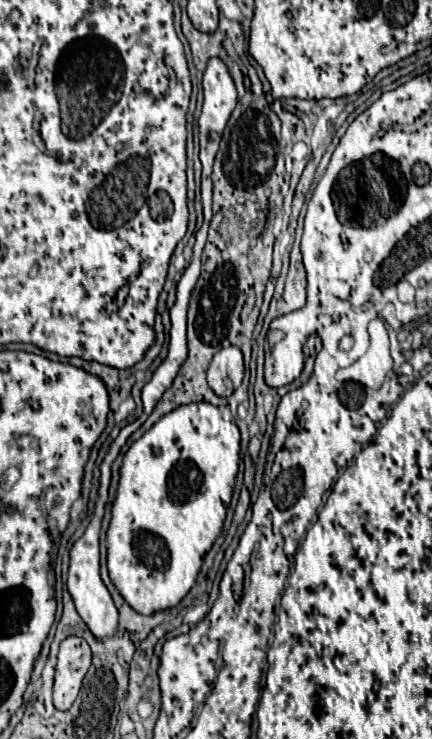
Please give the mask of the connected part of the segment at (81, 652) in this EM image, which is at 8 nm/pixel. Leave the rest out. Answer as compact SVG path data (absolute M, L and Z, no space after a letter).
M68 636L66 640L62 640L52 693L53 704L58 710L66 711L71 708L90 664L92 652L84 638Z

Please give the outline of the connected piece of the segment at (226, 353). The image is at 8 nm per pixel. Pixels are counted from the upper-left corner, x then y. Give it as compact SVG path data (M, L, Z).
M224 348L222 356L214 356L208 368L208 384L216 396L232 396L242 384L244 360L238 348Z

